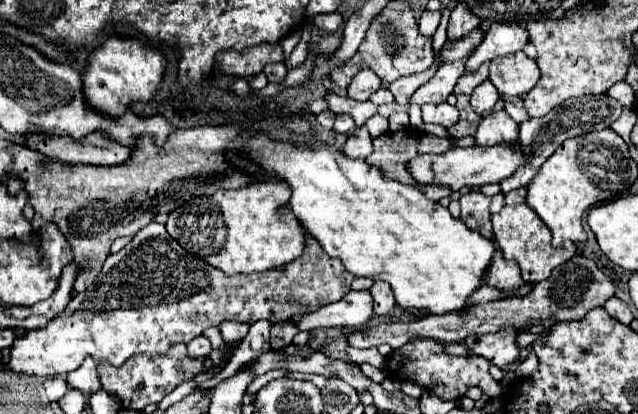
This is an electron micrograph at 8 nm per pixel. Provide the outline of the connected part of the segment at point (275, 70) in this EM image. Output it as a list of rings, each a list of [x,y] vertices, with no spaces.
[[[272,62],[272,64],[264,66],[264,74],[266,74],[268,82],[282,82],[286,78],[288,70],[286,70],[284,62]]]

